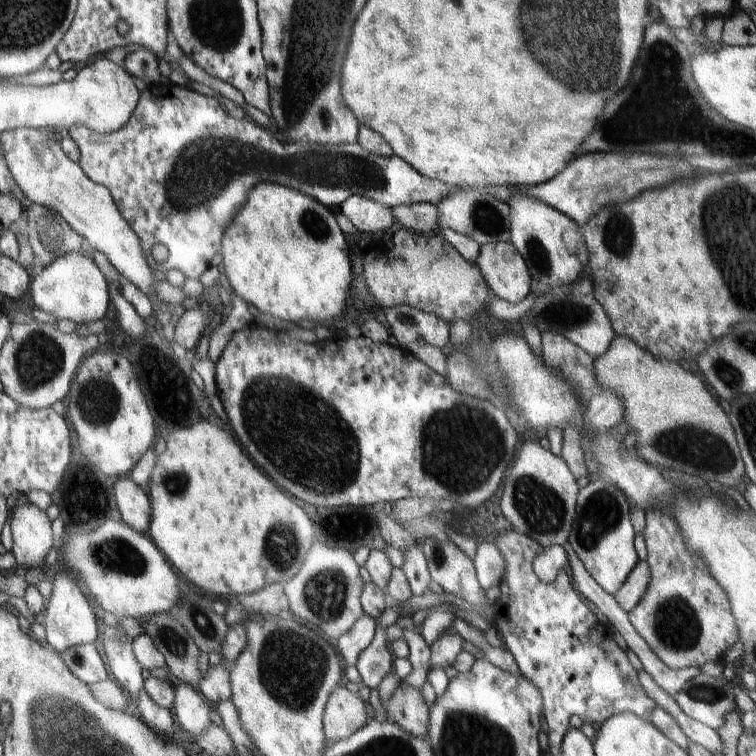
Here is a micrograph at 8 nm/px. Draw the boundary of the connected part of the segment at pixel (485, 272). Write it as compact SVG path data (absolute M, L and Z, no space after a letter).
M511 242L481 245L475 262L493 297L518 304L530 294L531 274Z

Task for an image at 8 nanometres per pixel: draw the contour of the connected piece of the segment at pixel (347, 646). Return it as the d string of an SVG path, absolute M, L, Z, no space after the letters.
M366 613L356 620L356 624L346 634L334 642L338 654L344 658L348 666L356 666L358 656L368 648L374 638L376 620Z

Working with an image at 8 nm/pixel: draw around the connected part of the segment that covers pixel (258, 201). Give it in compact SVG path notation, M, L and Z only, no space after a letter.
M278 183L256 184L248 192L248 200L230 222L222 238L224 272L236 296L254 304L260 312L300 325L328 324L330 320L345 322L349 292L353 288L353 270L346 235L330 209L300 191Z

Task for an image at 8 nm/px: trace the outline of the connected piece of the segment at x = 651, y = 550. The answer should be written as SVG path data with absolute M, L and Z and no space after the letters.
M658 508L656 510L646 510L646 526L643 531L644 540L647 549L648 566L650 567L650 584L642 598L628 612L628 618L636 632L646 641L646 644L652 649L652 652L660 660L674 669L687 669L690 667L701 668L708 660L721 662L726 650L731 648L738 640L740 634L738 626L734 622L728 596L725 596L725 590L714 580L706 564L686 548L686 540L682 536L682 530L674 522L670 508Z

